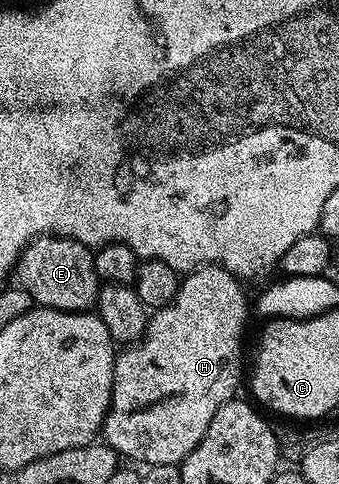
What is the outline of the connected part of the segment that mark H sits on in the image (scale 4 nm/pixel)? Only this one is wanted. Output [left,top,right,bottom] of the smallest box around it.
[103,264,251,466]

